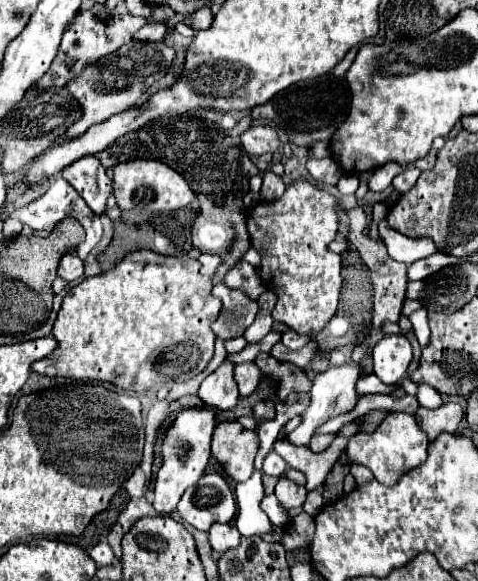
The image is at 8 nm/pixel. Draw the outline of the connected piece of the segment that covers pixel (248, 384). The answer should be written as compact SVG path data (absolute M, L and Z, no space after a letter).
M241 363L235 367L235 381L238 385L239 395L251 395L255 391L259 379L261 379L261 375L259 375L259 369L255 363Z

